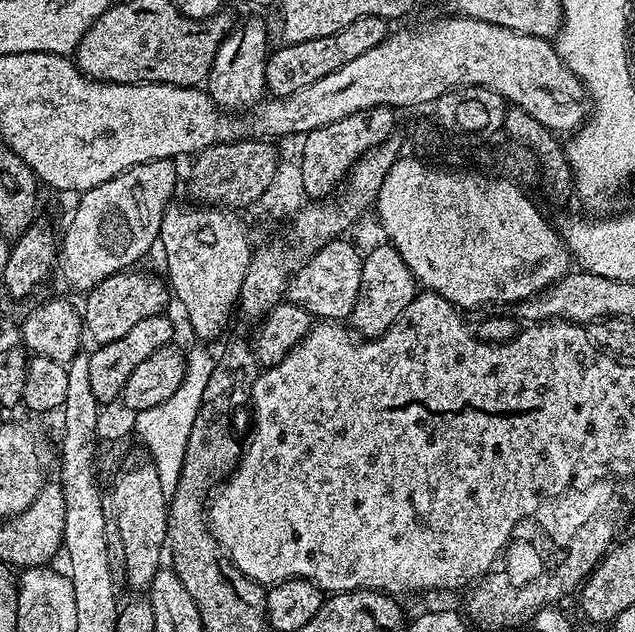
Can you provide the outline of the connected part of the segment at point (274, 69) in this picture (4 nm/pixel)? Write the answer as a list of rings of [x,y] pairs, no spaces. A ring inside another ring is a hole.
[[[362,17],[354,21],[354,25],[346,25],[338,33],[330,37],[318,37],[314,41],[289,43],[273,50],[268,56],[266,65],[266,88],[273,96],[292,95],[298,89],[318,81],[318,77],[326,77],[326,73],[334,73],[346,61],[354,61],[354,57],[362,57],[366,49],[374,49],[390,34],[389,20],[382,17]]]

